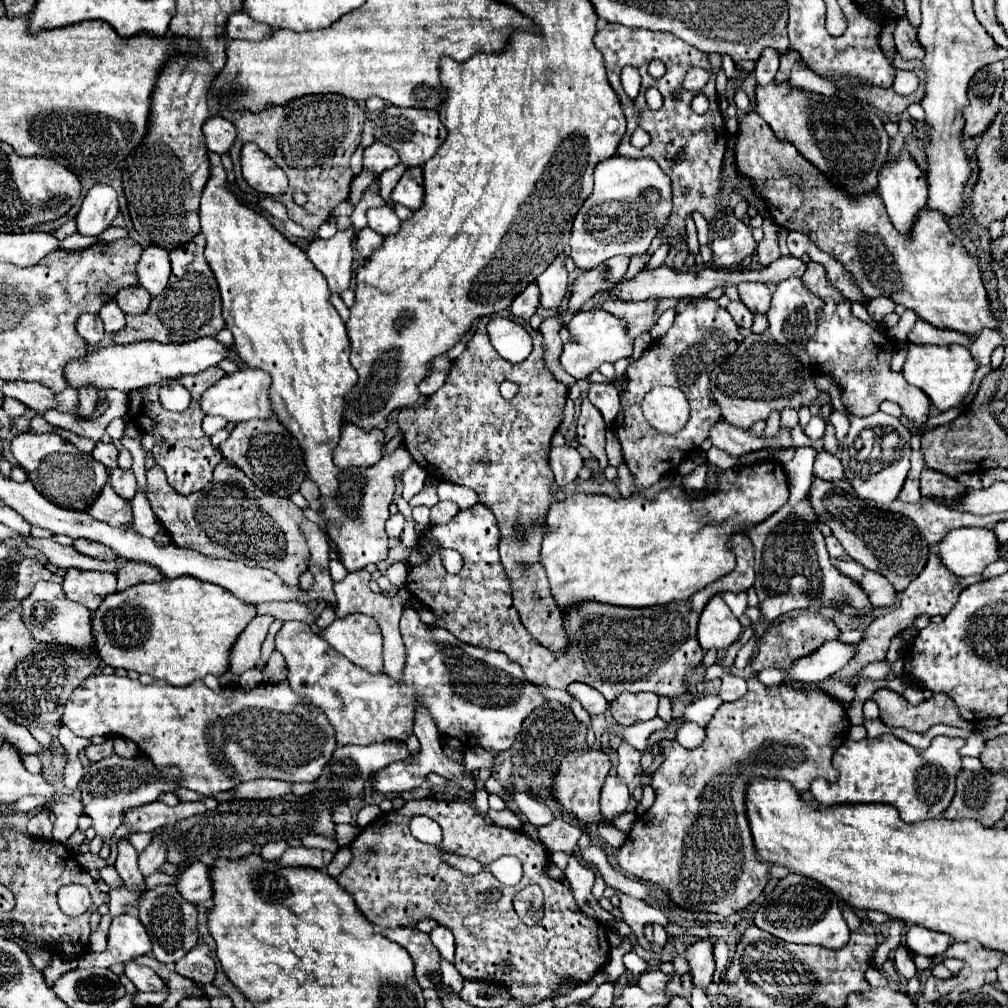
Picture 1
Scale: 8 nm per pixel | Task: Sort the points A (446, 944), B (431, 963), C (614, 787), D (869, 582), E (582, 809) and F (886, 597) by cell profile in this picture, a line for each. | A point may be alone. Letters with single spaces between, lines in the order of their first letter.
A
B
C
D F
E

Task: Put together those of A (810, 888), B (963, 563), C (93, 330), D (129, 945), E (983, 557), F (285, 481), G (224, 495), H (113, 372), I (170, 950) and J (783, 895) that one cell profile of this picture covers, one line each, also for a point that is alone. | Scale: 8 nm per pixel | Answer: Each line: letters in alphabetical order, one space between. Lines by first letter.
A J
B E
C
D
F
G
H
I

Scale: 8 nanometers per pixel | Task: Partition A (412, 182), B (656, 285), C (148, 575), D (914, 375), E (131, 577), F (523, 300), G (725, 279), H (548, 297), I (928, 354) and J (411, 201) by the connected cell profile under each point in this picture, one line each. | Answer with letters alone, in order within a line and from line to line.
A J
B G
C E
D I
F
H

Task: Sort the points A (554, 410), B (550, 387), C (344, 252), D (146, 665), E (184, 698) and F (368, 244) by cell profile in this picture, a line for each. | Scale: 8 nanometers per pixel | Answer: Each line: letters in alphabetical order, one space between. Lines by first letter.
A B
C
D
E
F

